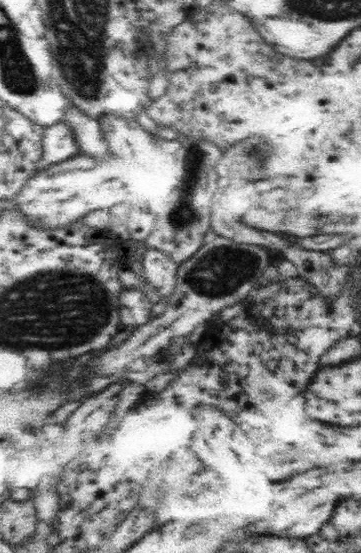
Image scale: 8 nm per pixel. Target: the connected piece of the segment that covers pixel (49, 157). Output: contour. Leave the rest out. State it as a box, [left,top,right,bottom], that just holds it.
[39,123,81,166]

